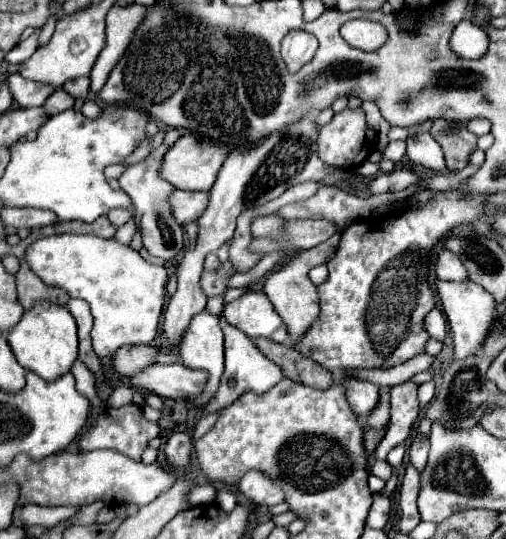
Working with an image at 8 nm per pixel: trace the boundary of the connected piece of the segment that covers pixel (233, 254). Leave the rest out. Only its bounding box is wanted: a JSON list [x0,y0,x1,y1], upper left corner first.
[230,219,260,271]

